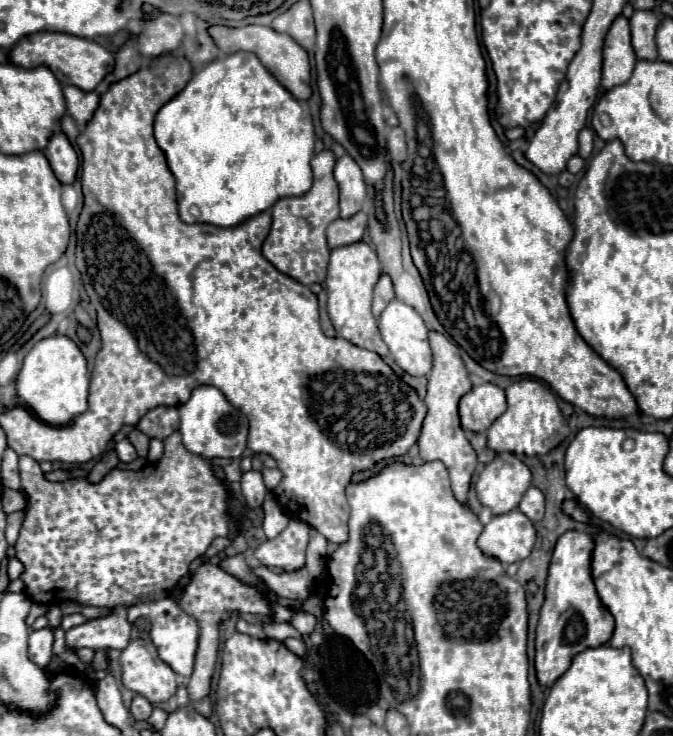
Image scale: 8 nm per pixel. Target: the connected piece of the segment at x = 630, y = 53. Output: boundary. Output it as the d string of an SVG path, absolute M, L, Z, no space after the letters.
M618 16L604 40L604 66L602 66L602 92L628 82L636 64L636 54L630 44L630 26L626 16Z

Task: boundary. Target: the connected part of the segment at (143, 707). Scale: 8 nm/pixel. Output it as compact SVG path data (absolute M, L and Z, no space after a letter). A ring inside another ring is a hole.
M134 696L132 698L132 704L130 704L130 712L134 716L134 720L146 720L152 712L152 704L144 698L144 696Z

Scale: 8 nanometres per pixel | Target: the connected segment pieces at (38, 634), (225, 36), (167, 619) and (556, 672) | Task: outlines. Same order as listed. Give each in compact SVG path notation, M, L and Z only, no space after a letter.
M50 628L34 630L30 634L30 640L28 640L28 656L30 656L30 660L38 668L42 668L48 678L52 678L52 674L48 672L48 664L52 660L52 642L54 642L54 636L52 636Z
M248 24L248 26L240 26L240 28L230 28L230 26L210 26L208 34L214 38L216 46L224 52L224 54L234 54L236 50L246 50L246 52L254 52L260 62L264 66L268 66L268 70L272 70L272 74L280 80L282 86L286 86L294 98L298 100L308 100L310 98L310 60L308 54L302 46L298 46L288 34L280 34L270 26L260 26L260 24Z
M164 598L158 602L148 602L148 604L140 604L140 606L132 606L128 610L128 622L132 622L132 616L146 616L152 622L152 630L150 630L150 640L156 646L158 656L176 672L176 676L190 676L194 670L194 656L196 656L196 648L198 648L198 622L182 612L178 608L178 604L172 598Z
M568 530L556 542L546 578L546 600L536 628L534 668L540 686L552 686L568 670L576 654L586 648L598 648L612 636L612 614L602 606L590 576L592 548L592 536L576 530Z

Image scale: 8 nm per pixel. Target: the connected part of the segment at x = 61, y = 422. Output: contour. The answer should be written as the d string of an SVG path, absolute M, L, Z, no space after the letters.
M50 336L40 340L24 358L24 366L16 378L16 392L24 406L50 426L66 426L88 408L88 368L78 346L66 336Z

